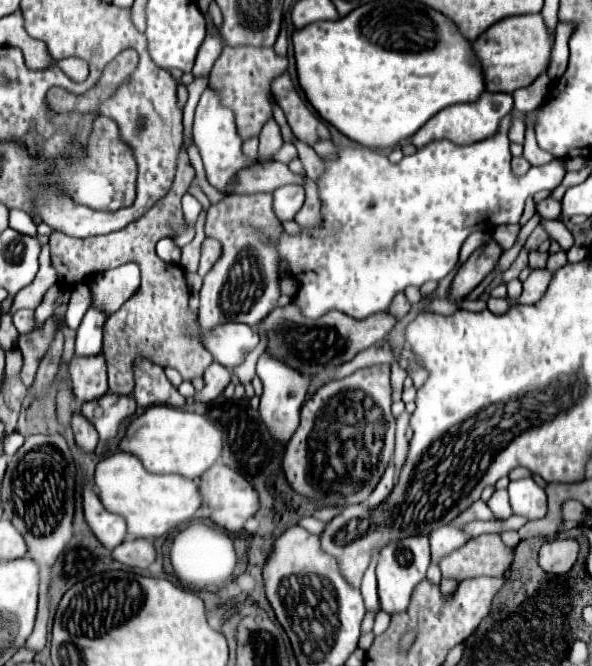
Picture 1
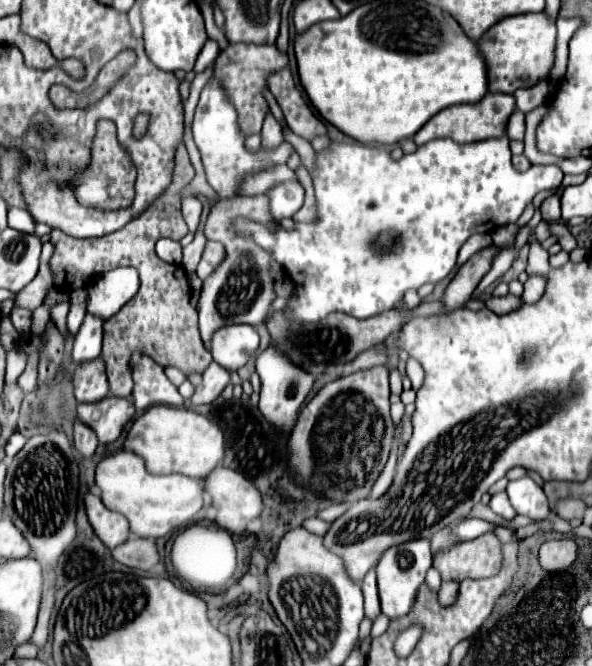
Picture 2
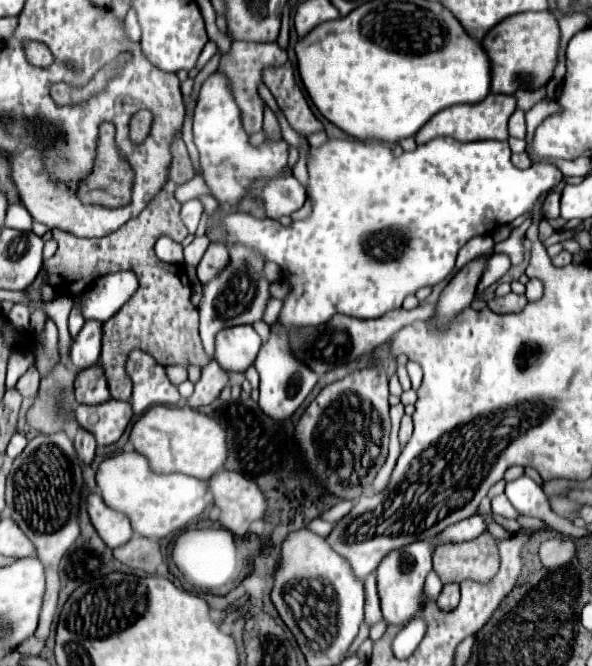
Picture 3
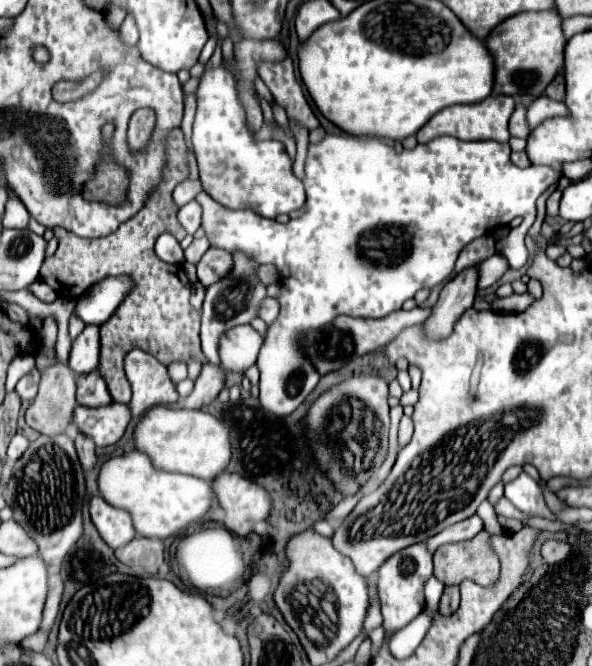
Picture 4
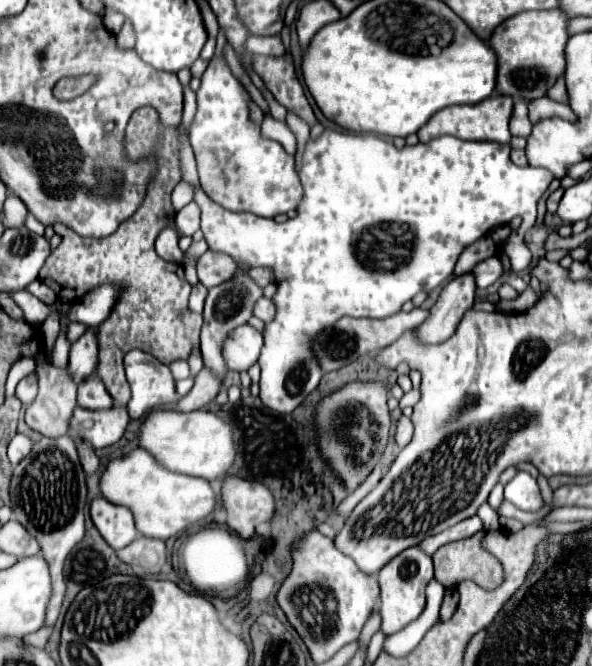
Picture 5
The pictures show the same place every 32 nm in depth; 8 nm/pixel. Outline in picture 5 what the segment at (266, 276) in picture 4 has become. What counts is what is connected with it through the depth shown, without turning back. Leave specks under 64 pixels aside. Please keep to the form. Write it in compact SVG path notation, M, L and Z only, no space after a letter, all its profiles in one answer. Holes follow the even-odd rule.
M252 268L250 270L250 276L258 282L258 286L268 286L274 282L274 276L272 276L272 268Z

